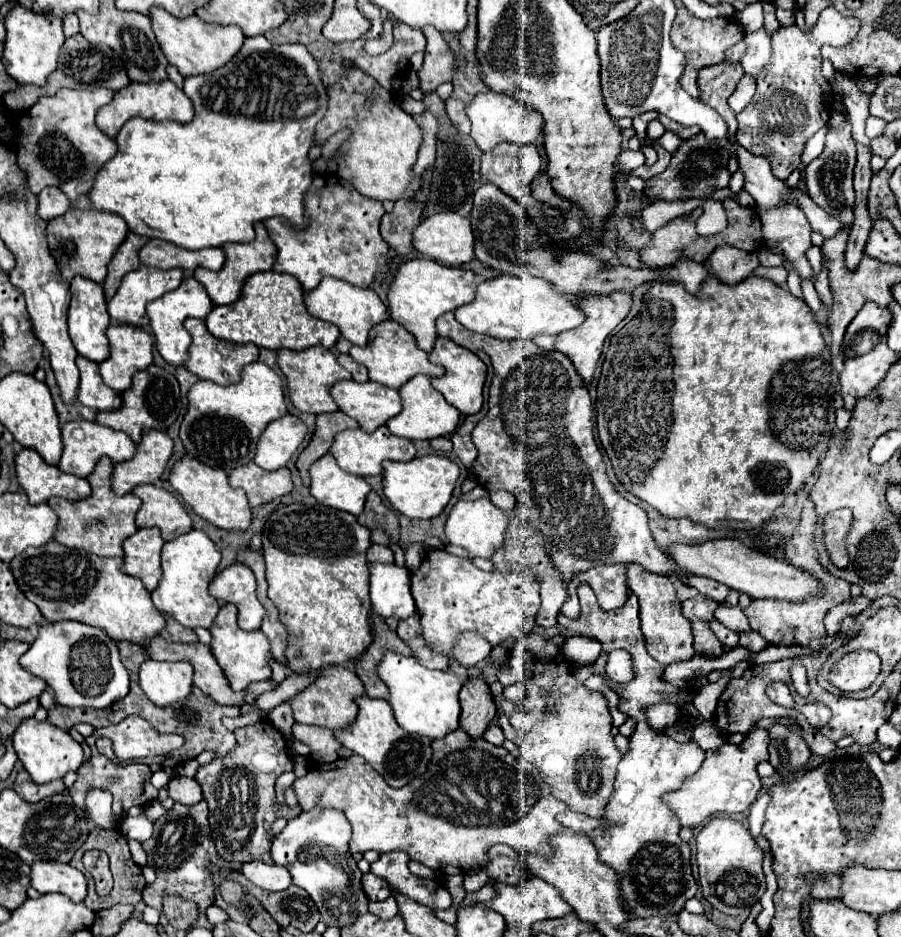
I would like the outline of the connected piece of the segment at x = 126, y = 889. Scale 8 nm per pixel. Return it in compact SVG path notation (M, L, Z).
M91 831L87 841L83 843L83 847L73 855L71 859L71 865L75 865L77 869L83 871L83 865L81 865L81 857L87 849L101 849L109 855L109 861L111 861L111 873L113 873L113 879L115 879L115 887L113 891L107 895L107 897L97 897L97 893L93 893L93 889L89 889L87 897L85 897L85 903L91 911L101 911L101 909L107 909L111 905L121 904L133 904L139 903L139 899L142 899L143 887L145 887L145 879L143 879L143 873L141 873L141 867L135 865L135 861L131 859L131 853L129 853L129 843L125 839L125 835L121 831Z

